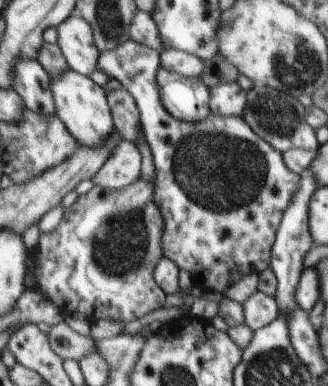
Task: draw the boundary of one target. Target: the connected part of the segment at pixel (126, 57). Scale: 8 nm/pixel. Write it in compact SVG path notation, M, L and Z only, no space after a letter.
M130 39L100 52L97 60L97 70L108 79L116 79L130 93L138 108L141 135L150 148L155 169L153 200L164 221L161 252L180 270L189 273L191 285L202 291L225 293L246 274L255 272L257 275L269 267L281 217L298 189L300 175L290 170L281 152L258 137L242 118L210 113L204 120L183 122L172 117L162 107L156 86L155 71L159 65L160 57L155 49Z

